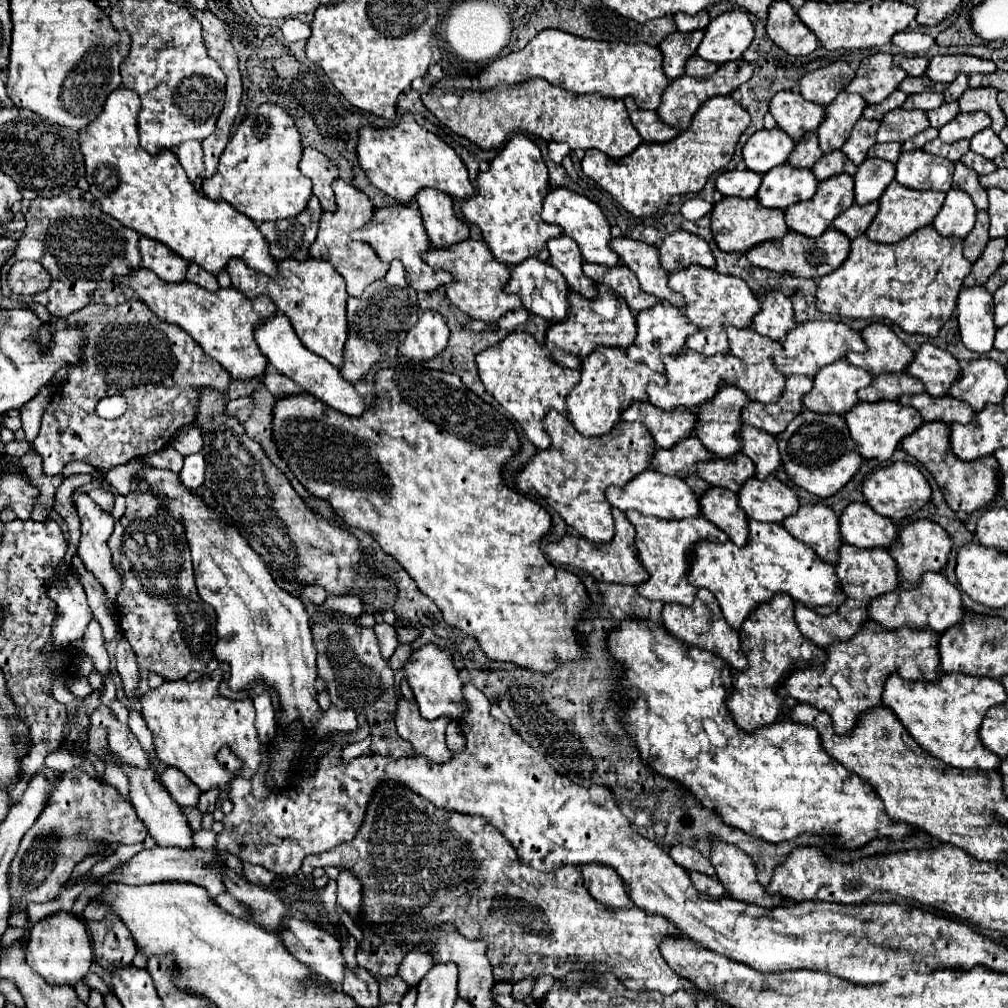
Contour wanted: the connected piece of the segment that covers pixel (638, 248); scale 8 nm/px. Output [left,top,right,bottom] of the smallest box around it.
[611,237,685,309]

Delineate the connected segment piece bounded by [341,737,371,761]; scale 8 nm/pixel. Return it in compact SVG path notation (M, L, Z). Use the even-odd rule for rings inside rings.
M367 737L367 739L363 739L363 741L359 741L359 743L351 743L351 745L347 745L345 749L343 749L343 759L345 761L349 761L351 757L361 757L361 755L367 755L371 749L369 749L369 745L371 745L371 737Z

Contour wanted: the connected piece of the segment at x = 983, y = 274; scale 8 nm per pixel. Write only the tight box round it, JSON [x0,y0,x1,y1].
[963,239,1007,287]

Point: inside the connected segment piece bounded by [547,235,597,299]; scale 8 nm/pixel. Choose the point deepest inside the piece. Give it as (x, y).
(565, 256)

